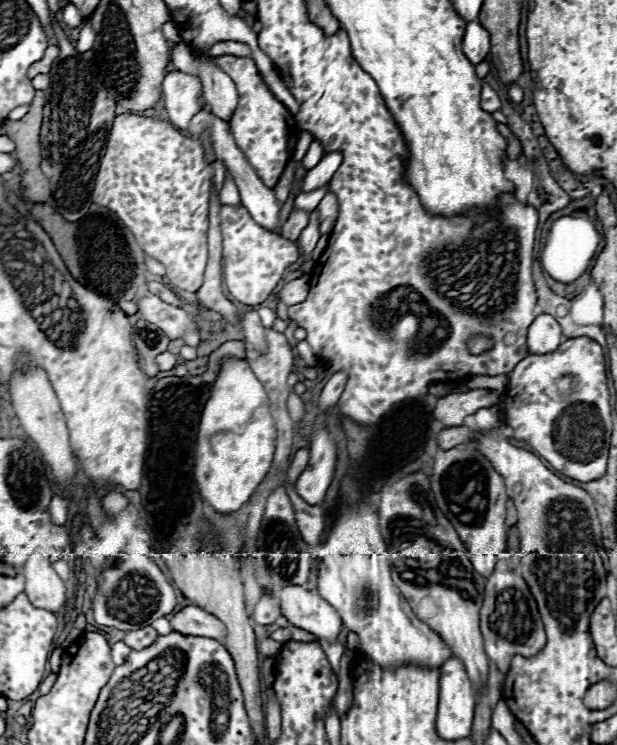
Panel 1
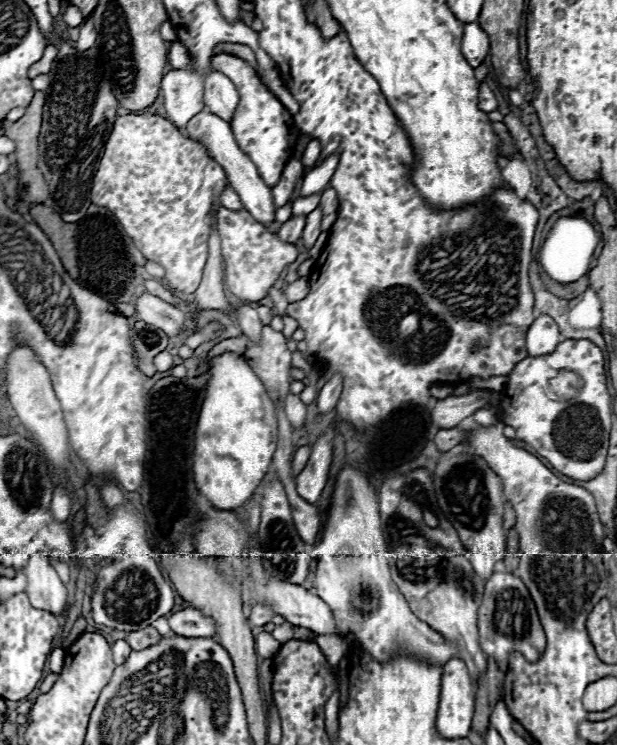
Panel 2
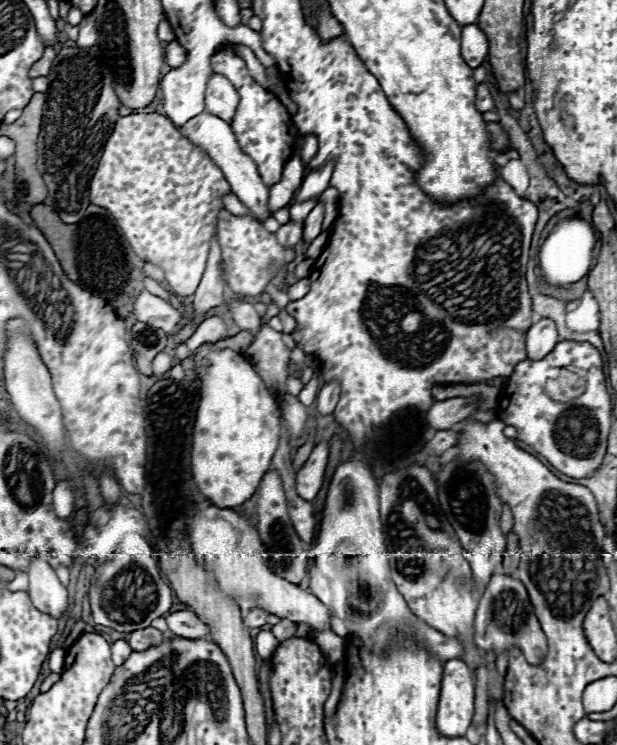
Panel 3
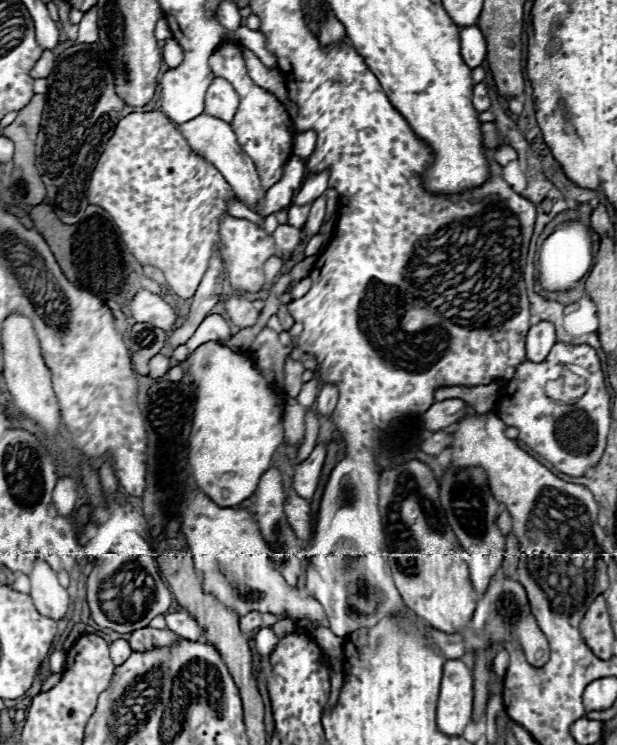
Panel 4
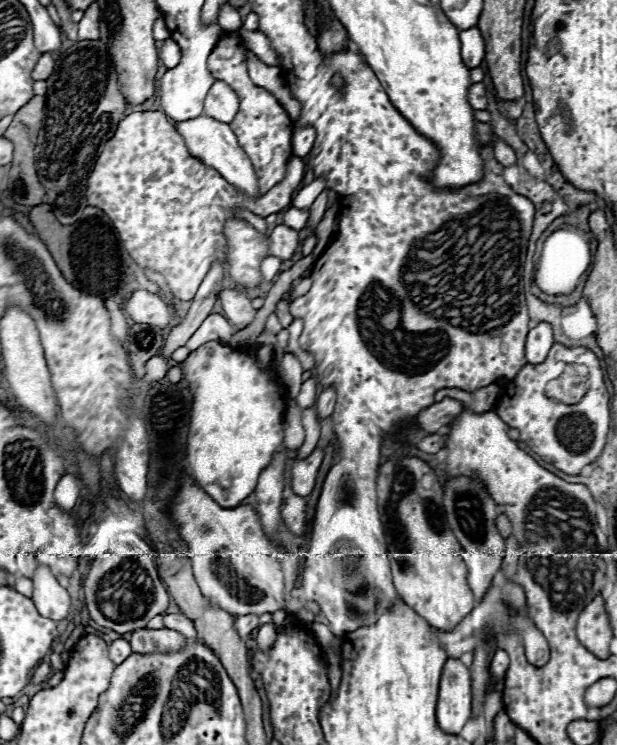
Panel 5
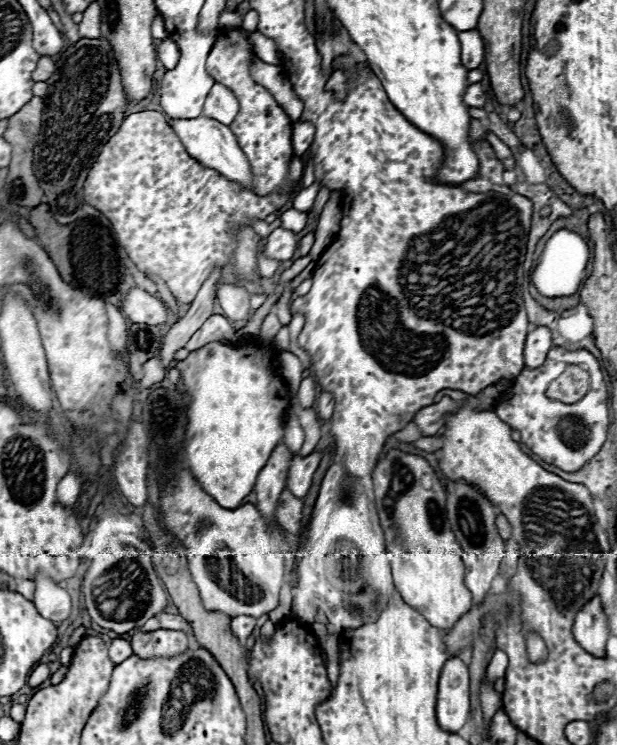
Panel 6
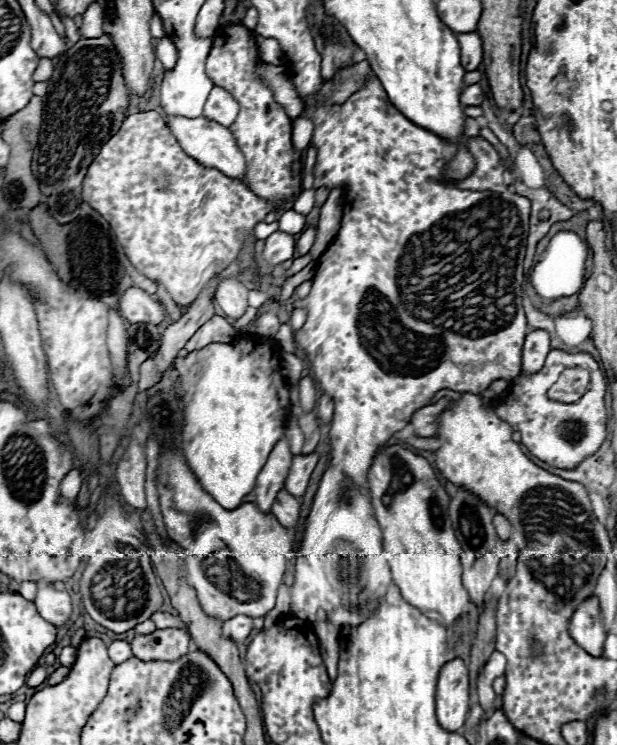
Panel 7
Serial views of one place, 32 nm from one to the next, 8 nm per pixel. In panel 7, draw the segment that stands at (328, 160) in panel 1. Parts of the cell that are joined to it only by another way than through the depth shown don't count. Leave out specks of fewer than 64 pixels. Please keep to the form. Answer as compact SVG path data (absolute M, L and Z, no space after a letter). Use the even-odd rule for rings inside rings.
M304 190L304 192L300 192L300 196L294 200L294 206L292 206L292 210L296 210L298 214L308 214L310 210L312 210L312 206L314 206L314 190Z

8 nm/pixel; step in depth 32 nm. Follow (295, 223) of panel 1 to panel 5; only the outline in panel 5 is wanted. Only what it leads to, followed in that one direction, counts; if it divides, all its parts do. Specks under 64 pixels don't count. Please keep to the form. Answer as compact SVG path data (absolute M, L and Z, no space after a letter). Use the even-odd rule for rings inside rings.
M276 226L268 238L270 238L268 256L280 258L280 260L290 260L300 242L298 232L292 228L286 228L286 226Z

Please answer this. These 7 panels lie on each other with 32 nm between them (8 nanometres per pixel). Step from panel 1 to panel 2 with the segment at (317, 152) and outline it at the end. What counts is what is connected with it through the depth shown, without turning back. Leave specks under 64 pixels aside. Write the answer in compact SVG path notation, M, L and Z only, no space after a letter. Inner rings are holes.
M310 138L308 144L306 144L306 148L304 148L304 152L302 152L300 160L302 160L302 164L306 168L312 168L314 162L318 160L318 156L320 156L320 144L316 142L316 138Z

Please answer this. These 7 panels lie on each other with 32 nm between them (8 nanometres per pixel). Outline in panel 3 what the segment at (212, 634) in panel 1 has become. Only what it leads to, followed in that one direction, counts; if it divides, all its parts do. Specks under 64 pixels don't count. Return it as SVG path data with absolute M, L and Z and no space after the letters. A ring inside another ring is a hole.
M180 610L180 612L168 614L166 620L168 620L168 628L176 636L196 640L196 638L202 638L208 634L208 626L204 622L200 622L200 618L190 610Z

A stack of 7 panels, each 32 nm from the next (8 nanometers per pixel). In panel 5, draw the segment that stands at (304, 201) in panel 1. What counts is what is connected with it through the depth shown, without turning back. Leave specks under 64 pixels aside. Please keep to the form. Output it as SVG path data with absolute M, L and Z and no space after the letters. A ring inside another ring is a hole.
M288 208L284 212L284 226L292 228L292 230L302 230L306 226L308 220L308 210L298 210L298 208Z

